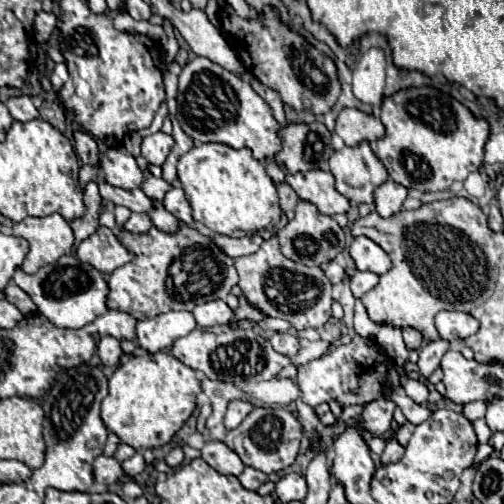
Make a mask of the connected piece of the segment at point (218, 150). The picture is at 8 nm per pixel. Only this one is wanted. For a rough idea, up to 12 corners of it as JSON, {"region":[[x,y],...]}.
{"region":[[196,146],[178,180],[194,220],[254,234],[280,220],[248,148]]}

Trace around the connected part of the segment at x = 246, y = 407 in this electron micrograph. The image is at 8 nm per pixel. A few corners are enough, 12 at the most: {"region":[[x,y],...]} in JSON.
{"region":[[230,400],[224,416],[228,430],[236,428],[252,410],[246,400]]}

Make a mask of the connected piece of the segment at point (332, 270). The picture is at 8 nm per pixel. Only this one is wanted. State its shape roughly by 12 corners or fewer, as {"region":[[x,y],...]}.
{"region":[[336,260],[322,266],[332,284],[344,278],[344,268]]}

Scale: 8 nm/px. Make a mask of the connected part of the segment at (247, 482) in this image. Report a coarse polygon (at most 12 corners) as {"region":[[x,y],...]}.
{"region":[[246,468],[238,476],[240,484],[246,490],[256,490],[270,476],[256,470]]}

